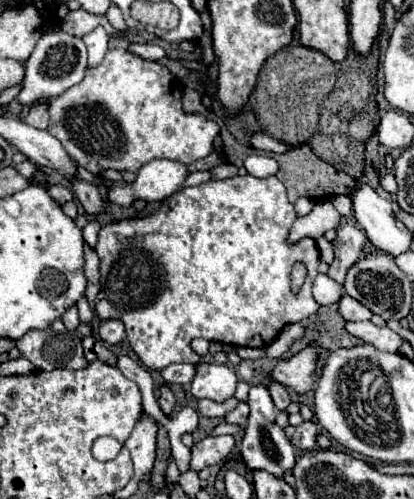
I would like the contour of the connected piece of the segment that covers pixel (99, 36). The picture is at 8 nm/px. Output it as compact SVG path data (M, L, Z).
M98 26L93 32L84 35L82 41L88 47L88 67L96 67L109 49L109 35L102 26Z

